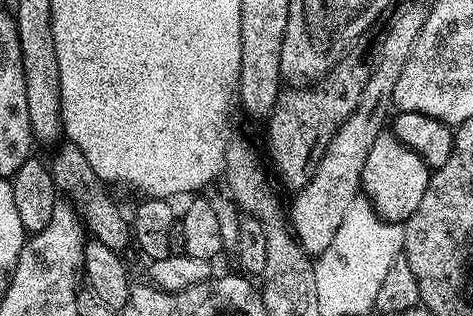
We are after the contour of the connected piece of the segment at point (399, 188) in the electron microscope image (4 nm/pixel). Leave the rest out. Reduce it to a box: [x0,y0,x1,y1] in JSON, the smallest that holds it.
[361,131,431,223]

